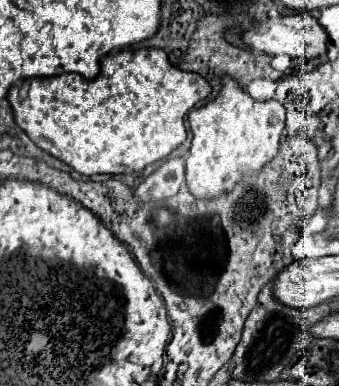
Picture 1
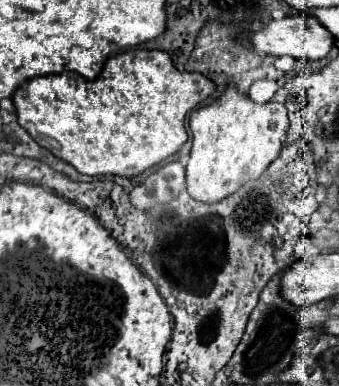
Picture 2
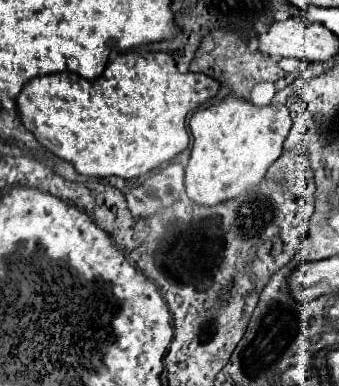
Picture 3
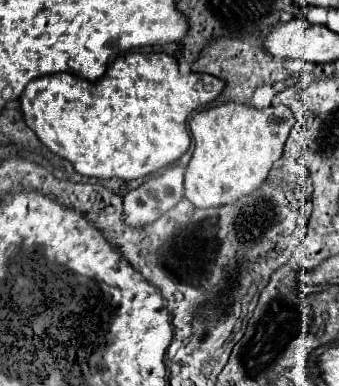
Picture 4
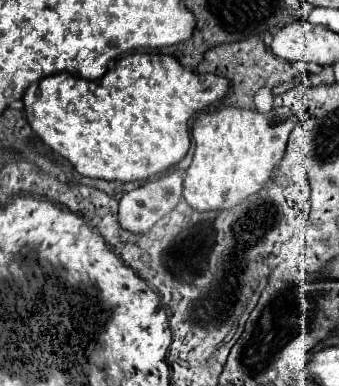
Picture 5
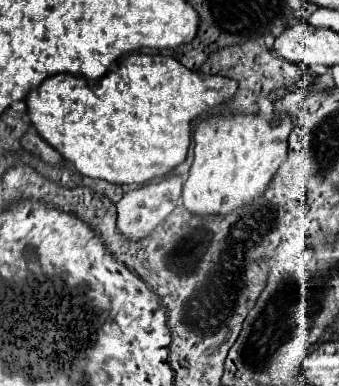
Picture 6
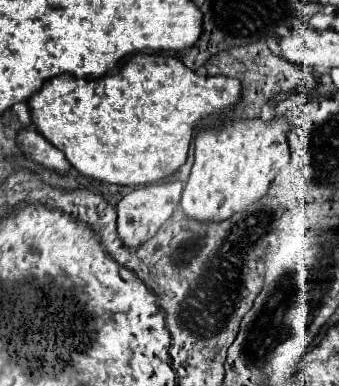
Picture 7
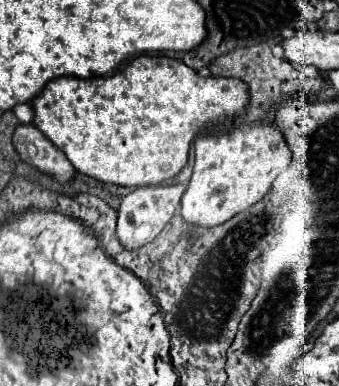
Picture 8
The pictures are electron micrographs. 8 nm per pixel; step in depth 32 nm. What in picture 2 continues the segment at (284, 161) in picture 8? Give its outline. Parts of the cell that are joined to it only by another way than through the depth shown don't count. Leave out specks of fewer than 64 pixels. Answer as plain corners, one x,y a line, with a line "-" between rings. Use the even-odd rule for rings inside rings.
228,88
214,104
198,108
190,114
190,130
192,130
192,152
186,164
186,190
188,194
204,204
216,204
232,192
238,192
248,180
258,180
264,170
278,158
290,120
288,110
284,104
268,102
268,104
254,104
248,96
238,94
234,88

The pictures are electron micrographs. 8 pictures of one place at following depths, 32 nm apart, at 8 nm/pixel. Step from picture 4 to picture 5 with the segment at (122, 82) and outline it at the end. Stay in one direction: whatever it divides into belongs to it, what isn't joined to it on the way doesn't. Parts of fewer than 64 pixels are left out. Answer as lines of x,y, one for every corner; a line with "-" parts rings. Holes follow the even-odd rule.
134,52
120,58
116,68
108,70
98,80
86,80
68,72
48,76
38,84
32,84
22,102
28,124
36,136
56,154
72,162
76,172
82,176
118,182
142,182
164,174
186,156
190,148
190,120
198,112
222,100
226,94
228,80
222,76
188,72
176,58
166,54

